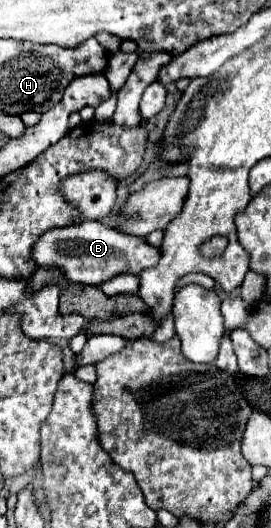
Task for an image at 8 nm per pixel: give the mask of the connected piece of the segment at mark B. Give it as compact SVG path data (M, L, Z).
M82 221L68 227L54 227L54 231L42 233L34 243L34 261L38 267L60 269L68 281L84 285L100 285L114 275L132 273L138 275L142 269L154 267L160 259L160 251L144 243L144 239L118 233L100 221Z

